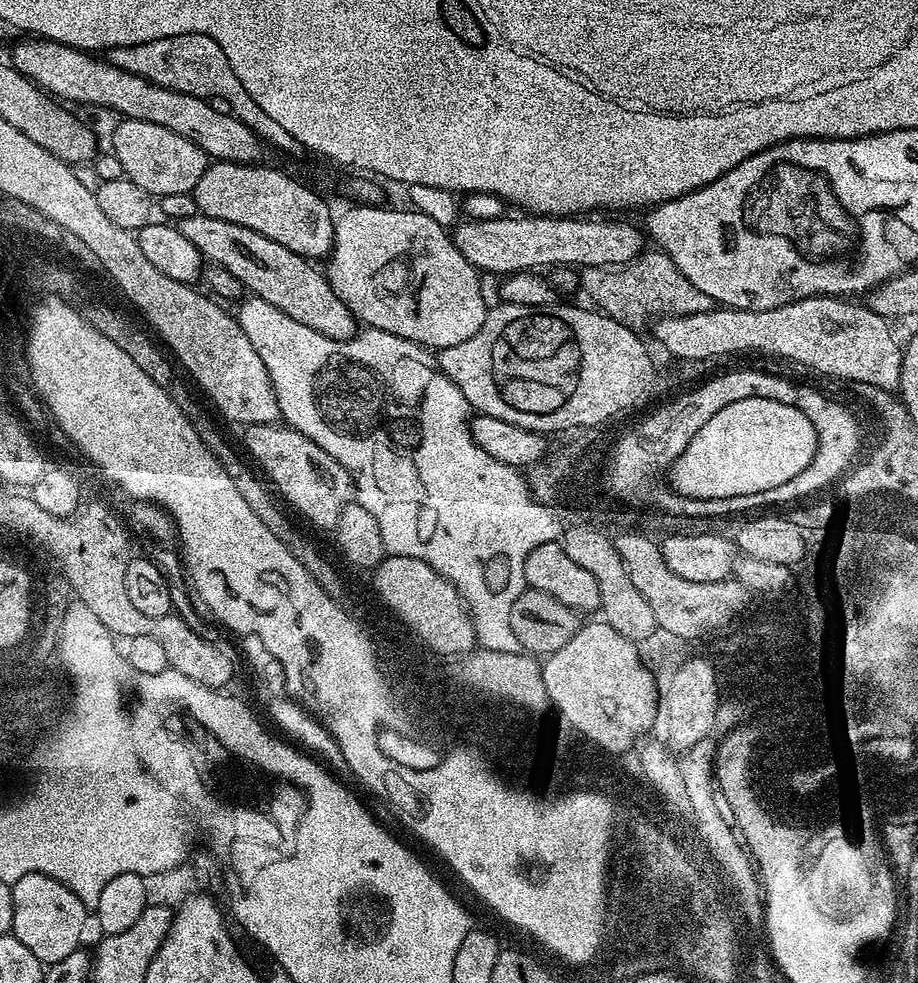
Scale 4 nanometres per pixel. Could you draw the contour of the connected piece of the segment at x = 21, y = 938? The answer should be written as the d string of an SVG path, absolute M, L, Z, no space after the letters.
M41 872L26 874L14 881L12 893L14 894L14 926L11 935L16 936L18 942L22 942L22 946L29 948L34 953L34 958L38 958L41 964L47 966L54 962L62 962L66 954L74 954L74 950L81 947L80 939L84 936L84 923L90 920L90 909L85 906L83 899L74 895L65 884Z

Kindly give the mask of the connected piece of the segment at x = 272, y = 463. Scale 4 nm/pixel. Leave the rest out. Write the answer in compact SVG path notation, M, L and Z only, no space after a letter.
M283 423L250 424L243 432L245 450L256 459L255 467L267 477L283 503L293 513L301 512L314 527L335 529L341 510L354 496L352 475L326 450Z

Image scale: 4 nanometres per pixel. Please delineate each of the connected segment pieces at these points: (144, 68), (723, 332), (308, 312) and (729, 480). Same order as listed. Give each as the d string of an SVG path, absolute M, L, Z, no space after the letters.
M179 32L176 36L142 42L138 46L109 48L106 60L109 64L118 66L118 70L138 74L138 78L146 78L146 82L154 82L154 86L166 86L166 90L194 94L206 101L213 97L226 98L230 102L232 115L238 117L243 124L253 123L254 105L250 93L234 74L230 62L226 62L222 46L218 46L218 42L214 42L214 38L210 38L205 32Z
M805 296L792 300L788 304L778 306L774 310L742 310L741 308L725 308L723 306L713 306L708 312L695 312L689 316L666 316L655 321L656 324L656 340L669 352L672 358L676 360L686 359L713 359L718 356L732 356L735 352L748 352L753 348L756 352L769 352L772 356L781 356L784 360L793 360L796 364L805 364L808 368L813 368L816 372L829 372L832 376L841 376L844 380L857 380L857 385L873 384L876 387L889 390L899 389L900 386L900 364L902 348L896 345L896 340L892 337L892 332L888 329L889 321L885 317L880 316L873 308L865 306L863 303L852 304L851 299L837 298L834 296Z
M203 214L182 218L178 227L205 261L234 274L241 289L262 298L262 302L270 302L286 318L294 318L294 322L302 322L302 326L310 326L310 330L318 330L318 334L326 334L331 340L349 340L356 335L358 321L346 302L334 294L327 275L321 269L319 272L313 261L282 246L282 242L274 242L274 238L258 234L258 230L246 230L246 226L234 226L234 222Z
M742 398L722 406L690 443L683 445L679 456L672 461L671 487L691 499L730 498L736 495L758 494L781 486L796 474L811 466L815 456L813 431L808 428L808 420L800 412L792 412L785 402L774 402L770 398Z

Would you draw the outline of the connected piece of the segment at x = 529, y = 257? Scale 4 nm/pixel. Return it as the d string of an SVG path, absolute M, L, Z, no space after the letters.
M505 214L489 220L461 219L461 224L451 229L454 246L462 258L470 262L481 273L531 272L554 268L616 268L619 264L629 264L635 256L646 248L646 236L639 227L623 224L620 220L592 220L596 218L577 218L575 216L542 216L539 214Z

